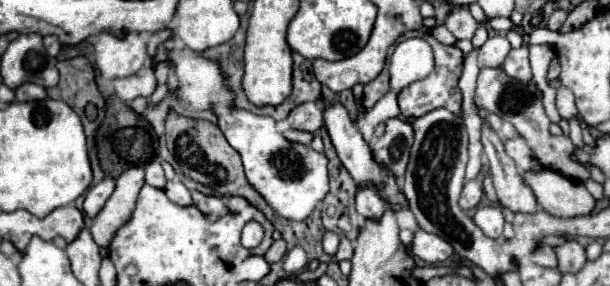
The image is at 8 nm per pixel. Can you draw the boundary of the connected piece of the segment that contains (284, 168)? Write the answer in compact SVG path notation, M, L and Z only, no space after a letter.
M160 45L154 55L154 67L142 67L138 73L130 77L114 81L116 95L126 103L130 103L136 97L150 97L158 85L154 69L162 61L168 61L174 67L178 85L176 89L172 89L172 93L180 99L180 103L190 111L210 109L218 117L220 131L242 157L248 183L264 197L264 201L284 219L308 219L310 213L316 209L318 201L322 201L328 193L328 159L308 145L298 145L284 139L284 135L276 131L276 121L272 117L254 115L246 109L238 109L234 105L234 93L226 85L220 61L208 59L202 53L190 51L188 47L172 49L170 53L166 53L166 47Z

